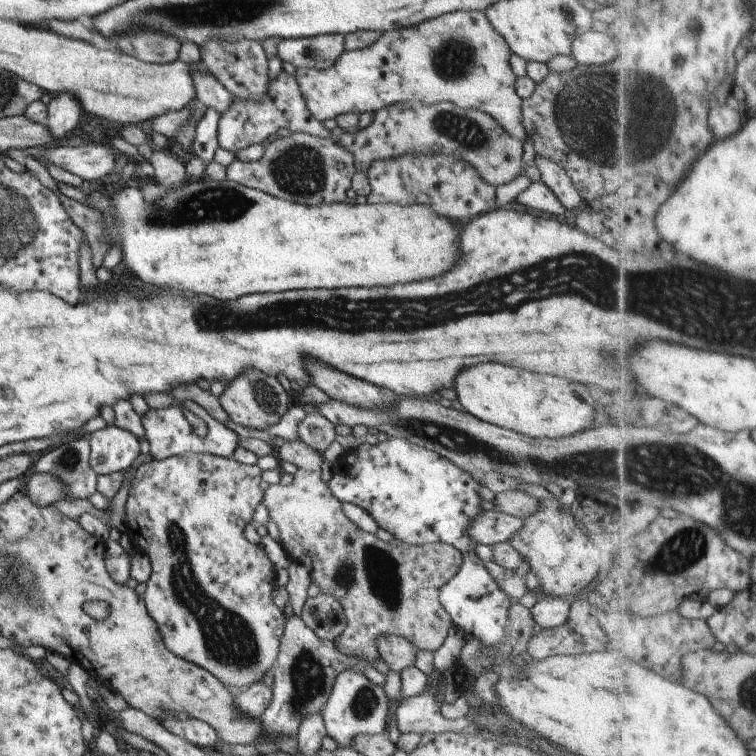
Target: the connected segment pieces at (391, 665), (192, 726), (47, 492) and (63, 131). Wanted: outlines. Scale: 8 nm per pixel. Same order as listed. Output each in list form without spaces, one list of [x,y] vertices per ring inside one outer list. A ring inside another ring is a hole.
[[[379,634],[375,638],[375,648],[379,660],[382,660],[389,670],[398,673],[413,665],[418,651],[408,640],[393,634]]]
[[[193,717],[158,721],[165,730],[202,749],[211,749],[211,746],[219,739],[209,724]]]
[[[45,472],[28,473],[21,489],[37,506],[49,506],[60,500],[73,501],[65,496],[63,482],[53,474]]]
[[[53,94],[47,104],[47,120],[44,122],[53,140],[65,138],[83,114],[71,94]]]

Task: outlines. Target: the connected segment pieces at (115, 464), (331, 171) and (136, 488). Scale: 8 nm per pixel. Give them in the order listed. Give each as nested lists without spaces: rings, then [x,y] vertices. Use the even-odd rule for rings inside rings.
[[[113,424],[85,435],[89,441],[88,463],[96,475],[125,470],[139,456],[135,435]]]
[[[291,133],[266,141],[258,160],[243,162],[234,158],[225,167],[225,180],[264,192],[273,198],[313,206],[346,202],[345,190],[350,188],[354,172],[353,156],[330,138]]]
[[[186,453],[181,456],[171,456],[161,460],[152,459],[145,464],[137,466],[128,496],[125,500],[125,530],[132,546],[137,552],[143,553],[150,562],[150,575],[146,580],[146,588],[141,595],[148,615],[155,622],[167,650],[187,662],[193,662],[195,666],[205,668],[213,676],[232,692],[244,690],[251,684],[261,680],[261,677],[276,660],[279,640],[284,629],[284,618],[281,611],[273,604],[271,598],[272,588],[275,587],[275,567],[265,554],[263,547],[253,544],[243,536],[243,528],[248,522],[252,522],[251,516],[255,508],[263,500],[263,491],[259,488],[261,470],[254,465],[246,465],[234,459],[213,456],[211,454]]]

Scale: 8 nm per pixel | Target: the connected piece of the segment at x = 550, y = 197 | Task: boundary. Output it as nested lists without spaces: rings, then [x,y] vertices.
[[[540,181],[533,182],[529,187],[519,193],[513,200],[520,207],[533,208],[555,216],[567,216],[567,211],[563,208],[563,204],[555,197],[555,194],[542,184]]]

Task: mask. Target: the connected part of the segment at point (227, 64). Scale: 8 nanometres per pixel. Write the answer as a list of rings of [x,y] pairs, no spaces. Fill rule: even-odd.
[[[207,40],[199,49],[200,60],[204,67],[214,76],[220,86],[232,96],[241,100],[257,100],[265,96],[267,88],[267,59],[259,42],[253,40],[239,40],[239,42],[223,42],[217,44]]]

